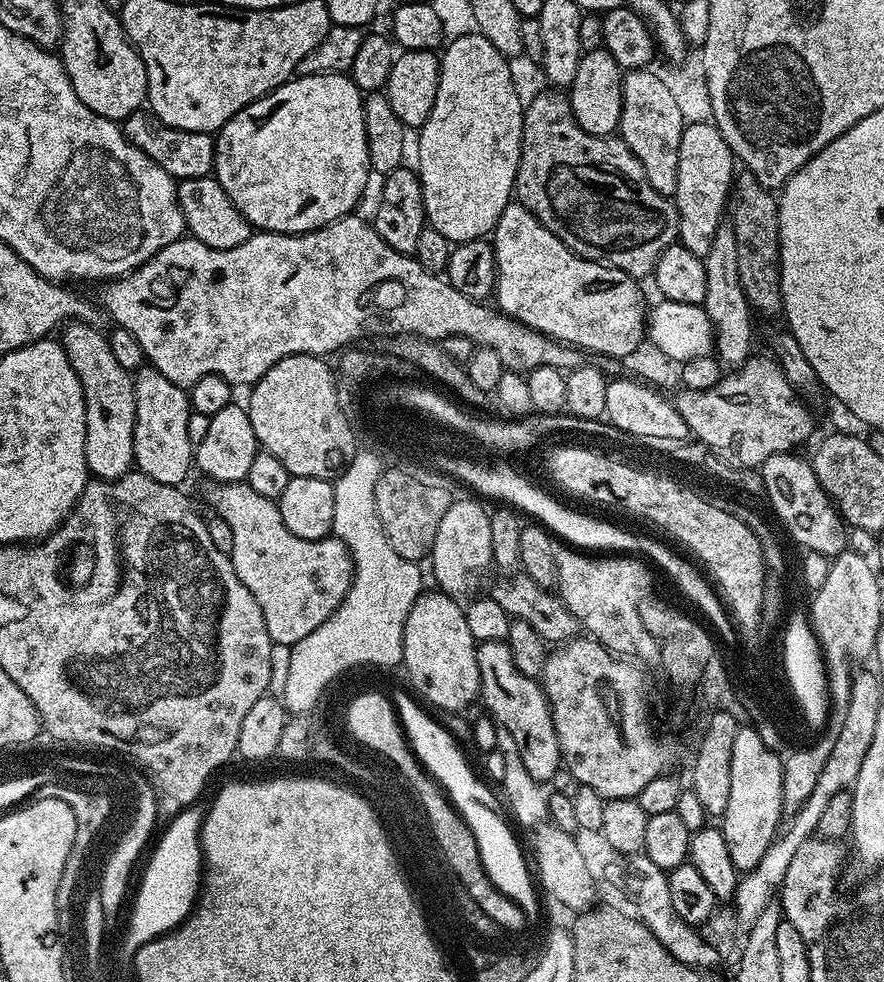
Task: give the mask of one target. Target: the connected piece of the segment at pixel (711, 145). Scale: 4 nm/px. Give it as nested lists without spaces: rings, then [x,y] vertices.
[[[689,123],[682,134],[682,146],[678,150],[678,186],[674,203],[679,220],[678,240],[690,254],[702,258],[710,250],[714,230],[721,223],[722,208],[730,194],[734,176],[734,157],[728,143],[722,138],[715,123]]]

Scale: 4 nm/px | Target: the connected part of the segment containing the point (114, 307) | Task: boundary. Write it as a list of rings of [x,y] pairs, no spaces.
[[[257,231],[246,242],[242,242],[234,252],[230,250],[218,250],[206,246],[202,242],[191,238],[181,238],[170,242],[170,246],[166,246],[162,250],[158,250],[158,254],[154,254],[142,266],[138,266],[133,272],[129,272],[127,276],[113,278],[103,285],[104,288],[104,308],[112,315],[112,324],[117,328],[125,328],[130,330],[130,334],[134,334],[134,338],[138,338],[138,346],[142,346],[144,351],[144,359],[151,367],[157,368],[163,376],[170,378],[170,382],[174,382],[185,390],[191,389],[194,382],[198,382],[198,378],[203,376],[220,376],[233,386],[239,384],[255,385],[266,374],[266,370],[270,370],[270,366],[274,366],[283,356],[319,356],[327,357],[327,352],[339,353],[341,350],[349,347],[350,340],[357,341],[361,339],[360,328],[362,328],[362,314],[350,316],[350,308],[336,308],[334,302],[324,302],[324,308],[312,308],[312,306],[302,306],[296,304],[296,300],[280,300],[280,298],[268,298],[266,294],[260,296],[260,292],[250,292],[250,274],[256,272],[256,242],[262,240],[285,240],[289,233],[287,232],[261,232]]]

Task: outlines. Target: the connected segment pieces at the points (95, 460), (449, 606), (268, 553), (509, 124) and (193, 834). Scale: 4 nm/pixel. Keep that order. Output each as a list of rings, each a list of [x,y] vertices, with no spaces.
[[[68,322],[63,325],[64,333],[58,336],[58,343],[64,349],[66,358],[70,362],[70,366],[74,370],[74,374],[78,374],[78,382],[84,391],[84,413],[86,414],[86,462],[88,463],[89,473],[93,477],[101,478],[103,480],[116,480],[117,477],[123,476],[125,472],[133,467],[134,457],[132,455],[132,447],[134,446],[134,422],[136,421],[136,399],[134,398],[134,386],[132,381],[134,379],[133,373],[127,372],[121,364],[114,359],[114,353],[110,350],[110,342],[107,335],[102,331],[99,332],[99,327],[86,324],[83,322]]]
[[[444,590],[436,591],[440,592],[425,591],[416,599],[414,606],[410,606],[410,612],[406,614],[402,668],[408,671],[413,686],[436,707],[436,710],[459,713],[472,699],[475,701],[480,694],[476,662],[478,642],[470,634],[470,629],[466,627],[462,604],[451,600]]]
[[[216,482],[208,492],[208,504],[215,515],[230,526],[230,534],[234,534],[234,546],[230,559],[238,578],[254,594],[254,602],[262,610],[264,625],[273,645],[291,646],[306,634],[318,630],[330,614],[344,601],[344,595],[352,584],[351,557],[340,540],[299,540],[290,530],[286,530],[286,522],[282,522],[280,505],[276,500],[258,494],[247,482]]]
[[[479,34],[473,36],[460,36],[457,40],[449,39],[443,49],[440,61],[440,81],[438,82],[438,94],[434,98],[434,106],[430,110],[430,118],[418,129],[420,145],[416,152],[420,155],[420,168],[418,175],[422,194],[424,195],[424,214],[427,223],[434,230],[442,234],[443,238],[449,240],[453,245],[469,244],[472,240],[485,239],[489,234],[495,233],[496,223],[502,218],[502,210],[513,199],[516,187],[516,171],[520,165],[520,143],[522,142],[522,130],[524,129],[525,105],[520,104],[520,96],[516,93],[516,84],[512,81],[512,72],[508,69],[509,61],[487,38]]]
[[[188,806],[163,834],[146,868],[136,904],[130,920],[130,932],[121,948],[134,956],[142,945],[158,936],[179,927],[191,913],[197,901],[202,882],[202,845],[200,833],[203,829],[203,809]]]

